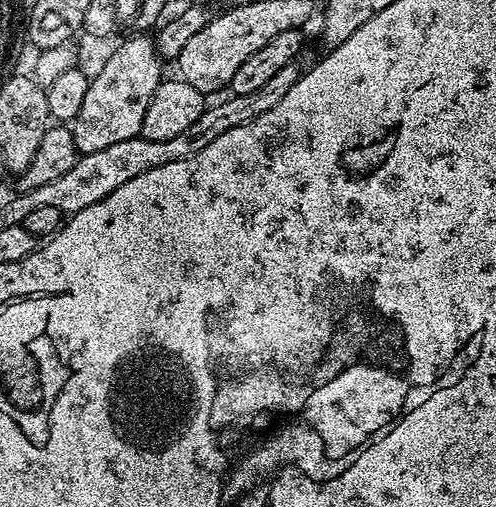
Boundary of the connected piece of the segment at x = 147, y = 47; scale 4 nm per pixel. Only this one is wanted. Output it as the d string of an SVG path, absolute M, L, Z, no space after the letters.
M151 37L124 38L119 43L114 56L103 65L103 71L91 78L82 108L70 122L74 144L81 154L99 152L101 148L110 148L110 144L139 135L146 108L150 108L150 100L162 81L160 65L162 59Z

